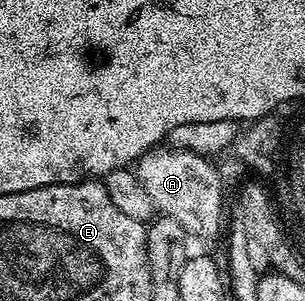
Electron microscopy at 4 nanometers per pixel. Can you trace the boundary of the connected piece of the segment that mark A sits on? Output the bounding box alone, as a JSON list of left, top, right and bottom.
[134,148,224,237]

